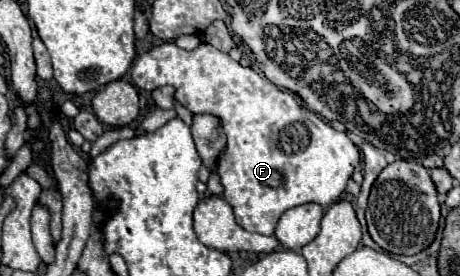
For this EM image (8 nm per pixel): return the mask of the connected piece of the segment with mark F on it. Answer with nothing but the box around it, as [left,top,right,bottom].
[132,41,360,235]

